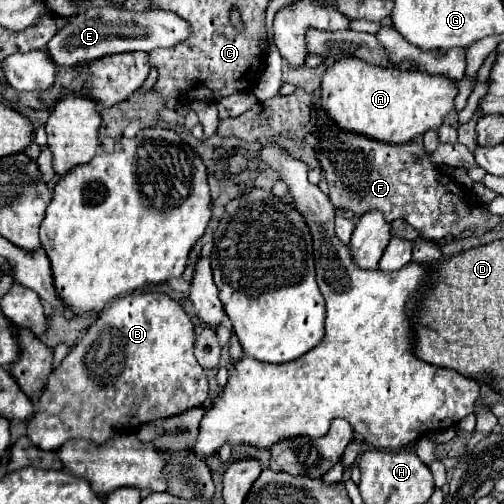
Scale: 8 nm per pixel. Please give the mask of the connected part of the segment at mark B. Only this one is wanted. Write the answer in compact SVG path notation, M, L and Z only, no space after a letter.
M162 292L126 294L118 302L114 302L112 306L108 306L100 312L98 320L88 328L84 338L76 342L76 346L70 350L70 354L52 372L52 376L48 378L48 388L44 390L44 394L36 402L36 412L28 422L28 432L26 434L28 434L30 442L34 446L40 446L42 450L58 450L66 440L74 440L74 438L84 438L84 440L90 440L94 444L102 444L104 440L108 440L116 432L134 430L144 422L164 418L164 416L174 416L178 412L184 412L190 406L202 406L206 398L208 398L208 380L206 380L206 374L204 374L204 370L200 368L200 364L196 362L196 356L194 356L194 324L190 320L190 316L184 312L184 308L180 306L180 302L172 300L168 294L162 294Z

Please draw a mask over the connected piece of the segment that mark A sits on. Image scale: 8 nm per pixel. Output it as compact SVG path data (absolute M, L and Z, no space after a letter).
M342 58L324 72L320 102L340 128L366 134L380 142L404 144L422 136L426 130L438 130L454 108L456 94L456 82L442 74Z

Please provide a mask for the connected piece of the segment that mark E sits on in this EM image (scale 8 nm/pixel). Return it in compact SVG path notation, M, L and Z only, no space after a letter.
M86 6L86 10L72 16L68 24L64 24L56 32L56 36L48 42L48 54L58 66L74 66L78 62L102 58L106 54L134 52L134 50L152 52L156 48L172 48L178 46L180 42L186 42L190 34L192 26L188 26L184 18L160 8L148 8L142 12L104 8L102 12L102 6Z

